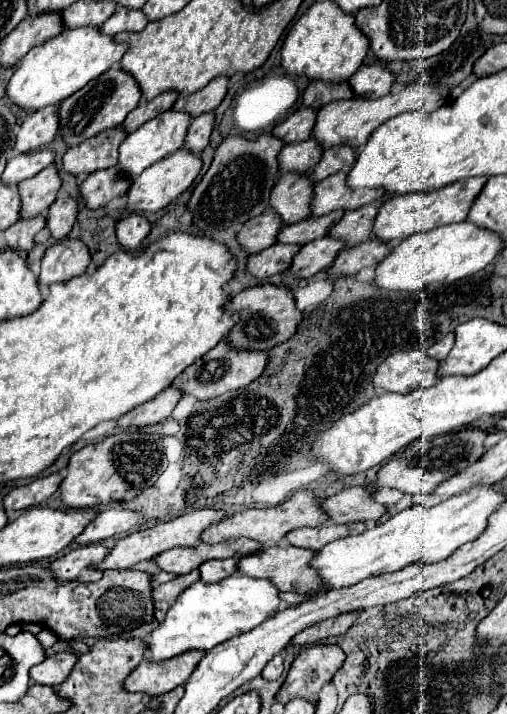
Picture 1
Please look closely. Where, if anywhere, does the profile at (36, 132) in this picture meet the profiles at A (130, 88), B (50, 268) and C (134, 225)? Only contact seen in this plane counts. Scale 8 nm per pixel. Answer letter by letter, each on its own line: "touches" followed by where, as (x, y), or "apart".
A: touches (57, 119)
B: apart
C: apart

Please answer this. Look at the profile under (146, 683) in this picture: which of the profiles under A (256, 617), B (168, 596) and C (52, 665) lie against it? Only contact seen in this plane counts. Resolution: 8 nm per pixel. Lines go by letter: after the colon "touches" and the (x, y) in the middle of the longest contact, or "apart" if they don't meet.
A: touches (176, 655)
B: apart
C: apart

